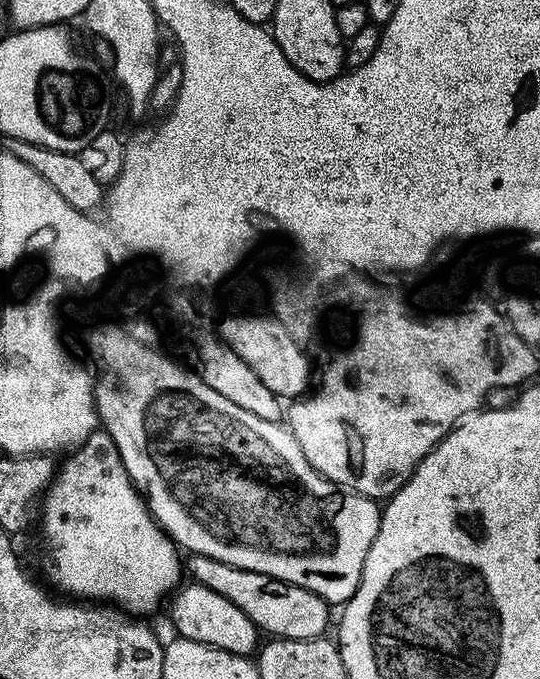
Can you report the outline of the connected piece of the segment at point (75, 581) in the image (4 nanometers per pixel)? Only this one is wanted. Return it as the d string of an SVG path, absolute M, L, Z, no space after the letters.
M93 432L73 452L76 453L64 465L59 465L52 483L42 496L44 517L40 520L40 532L48 547L49 582L61 588L65 592L63 595L68 598L79 598L84 602L107 602L128 614L154 611L164 599L165 603L177 591L181 583L182 556L180 560L181 553L177 545L152 519L140 499L140 493L128 481L118 450L107 432Z

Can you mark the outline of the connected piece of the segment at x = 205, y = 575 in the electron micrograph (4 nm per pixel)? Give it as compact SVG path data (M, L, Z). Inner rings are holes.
M195 554L187 557L186 572L187 575L188 572L192 575L189 577L195 583L206 586L214 590L214 594L222 594L222 598L234 602L234 606L238 606L238 610L242 610L246 618L254 621L261 633L269 632L269 637L281 640L314 640L327 633L324 631L328 628L330 605L310 590Z

